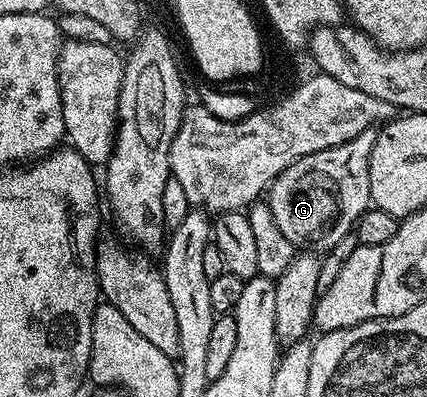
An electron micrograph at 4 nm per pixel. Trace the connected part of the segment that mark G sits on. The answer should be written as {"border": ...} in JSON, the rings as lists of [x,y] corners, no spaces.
{"border":[[[371,126],[345,145],[337,145],[333,149],[321,149],[317,153],[309,153],[305,157],[294,159],[271,182],[269,202],[273,209],[273,217],[277,221],[277,226],[281,228],[281,233],[285,233],[289,241],[293,241],[295,248],[325,253],[333,249],[333,245],[337,245],[341,237],[354,232],[359,218],[372,206],[369,193],[369,157],[373,153],[373,145],[378,136],[378,130]]]}

